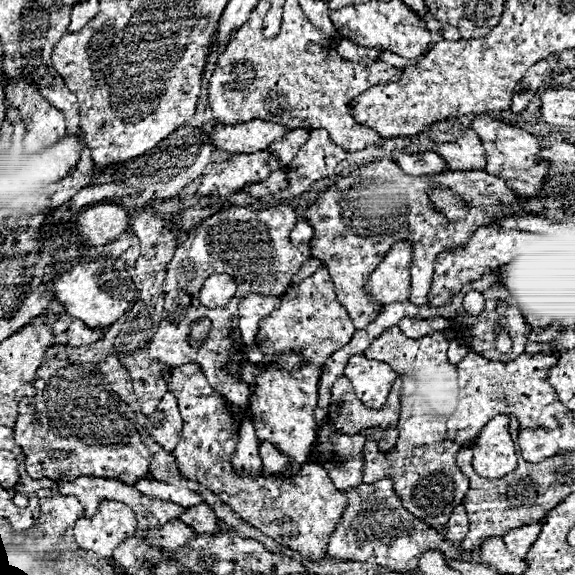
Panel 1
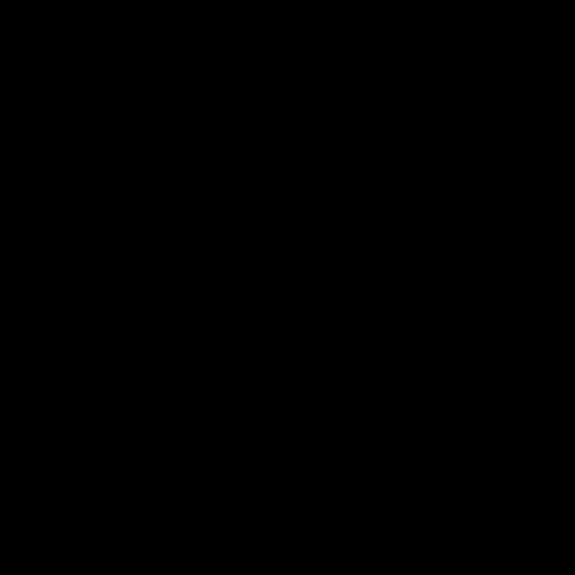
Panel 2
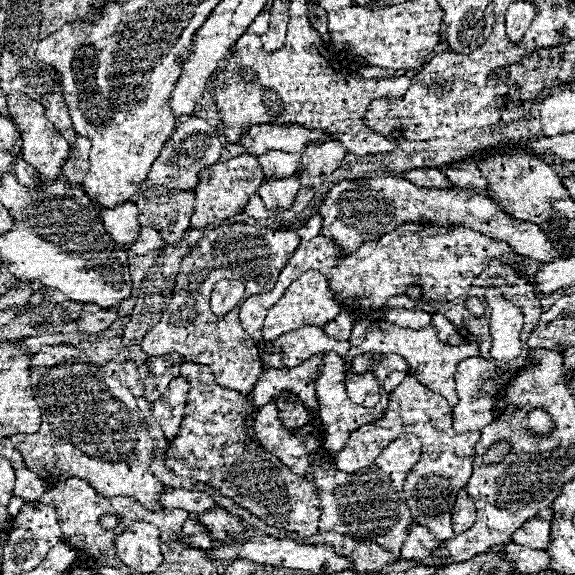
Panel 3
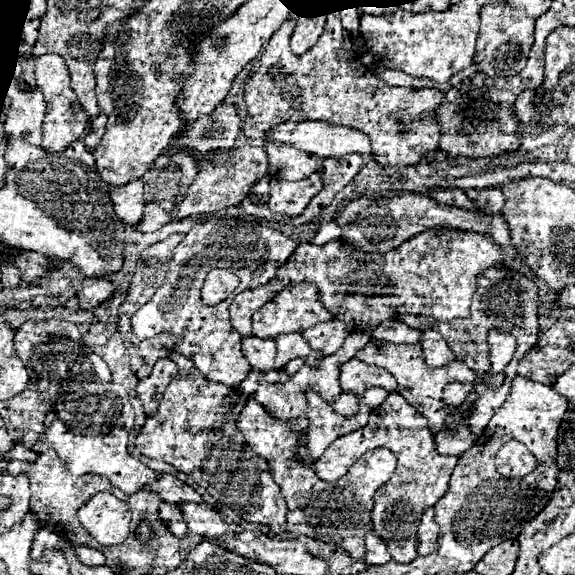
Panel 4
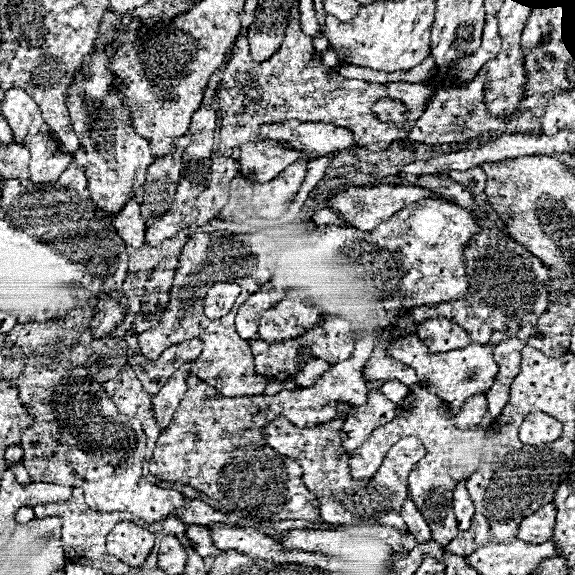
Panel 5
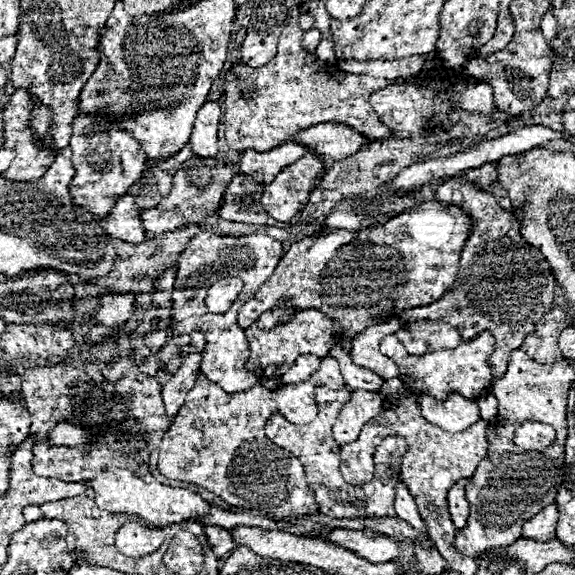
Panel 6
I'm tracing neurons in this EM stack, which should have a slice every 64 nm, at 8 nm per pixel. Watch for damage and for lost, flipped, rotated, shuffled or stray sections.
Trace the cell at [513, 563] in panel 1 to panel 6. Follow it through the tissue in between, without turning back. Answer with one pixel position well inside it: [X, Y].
[556, 574]

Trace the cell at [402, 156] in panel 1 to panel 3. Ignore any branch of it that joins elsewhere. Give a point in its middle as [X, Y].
[429, 178]

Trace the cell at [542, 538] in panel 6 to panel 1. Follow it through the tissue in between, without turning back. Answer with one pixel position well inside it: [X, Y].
[518, 541]

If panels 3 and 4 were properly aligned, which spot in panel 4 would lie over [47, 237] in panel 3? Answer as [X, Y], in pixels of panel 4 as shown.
[48, 205]

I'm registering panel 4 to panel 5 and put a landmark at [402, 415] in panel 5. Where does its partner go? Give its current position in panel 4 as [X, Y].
[375, 422]

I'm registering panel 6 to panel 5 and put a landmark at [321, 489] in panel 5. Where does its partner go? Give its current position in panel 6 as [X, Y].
[320, 486]

